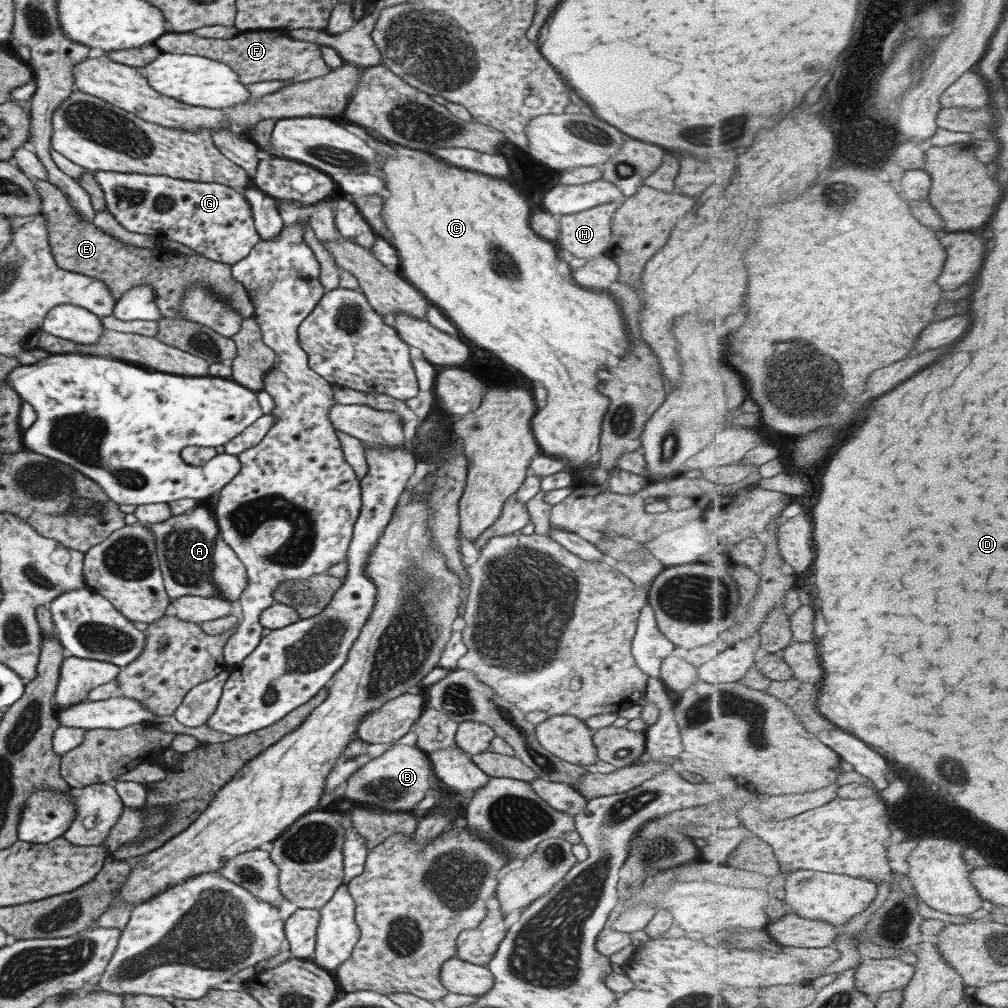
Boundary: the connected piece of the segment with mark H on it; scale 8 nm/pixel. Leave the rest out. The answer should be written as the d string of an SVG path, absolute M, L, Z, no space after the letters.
M610 202L559 217L558 249L569 250L578 258L591 259L609 251L613 236L610 222L618 204Z

